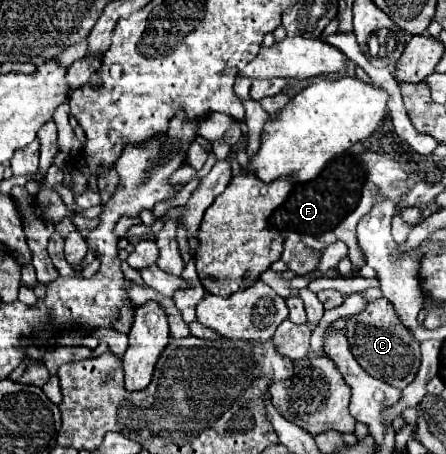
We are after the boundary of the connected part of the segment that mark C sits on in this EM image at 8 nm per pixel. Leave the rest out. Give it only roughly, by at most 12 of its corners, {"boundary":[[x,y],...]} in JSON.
{"boundary":[[385,298],[347,324],[367,374],[409,386],[419,342]]}

